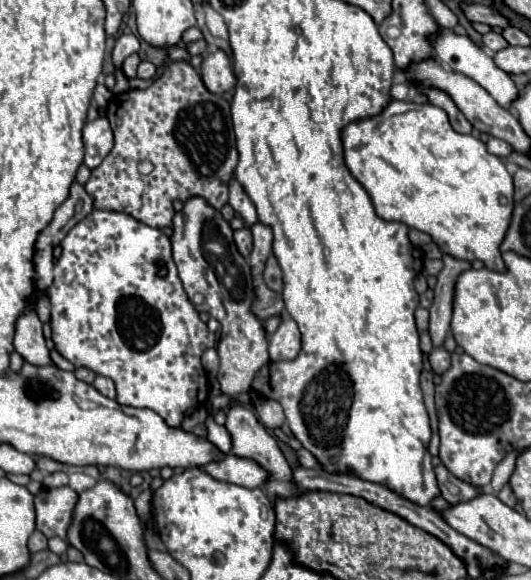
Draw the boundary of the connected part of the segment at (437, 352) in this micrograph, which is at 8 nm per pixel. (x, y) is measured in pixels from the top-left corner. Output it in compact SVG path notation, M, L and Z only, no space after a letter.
M435 346L429 352L429 364L431 364L435 374L443 374L449 368L449 364L451 364L451 356L449 356L449 352L443 346Z

